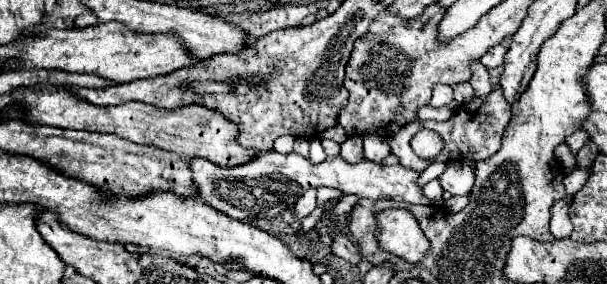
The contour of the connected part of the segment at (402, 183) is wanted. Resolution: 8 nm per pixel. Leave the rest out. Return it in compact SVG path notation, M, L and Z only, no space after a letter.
M275 150L261 152L253 156L253 160L241 166L219 166L207 158L191 158L189 168L193 172L193 184L197 188L197 198L205 204L213 206L215 210L227 214L235 220L259 220L259 218L275 218L281 212L291 212L297 200L311 188L337 188L343 194L357 194L369 200L397 200L397 202L411 202L411 204L431 204L441 206L437 202L427 200L417 186L419 172L405 168L400 164L381 166L367 158L359 160L357 164L347 162L343 156L331 156L319 164L303 158L297 152L281 154Z

